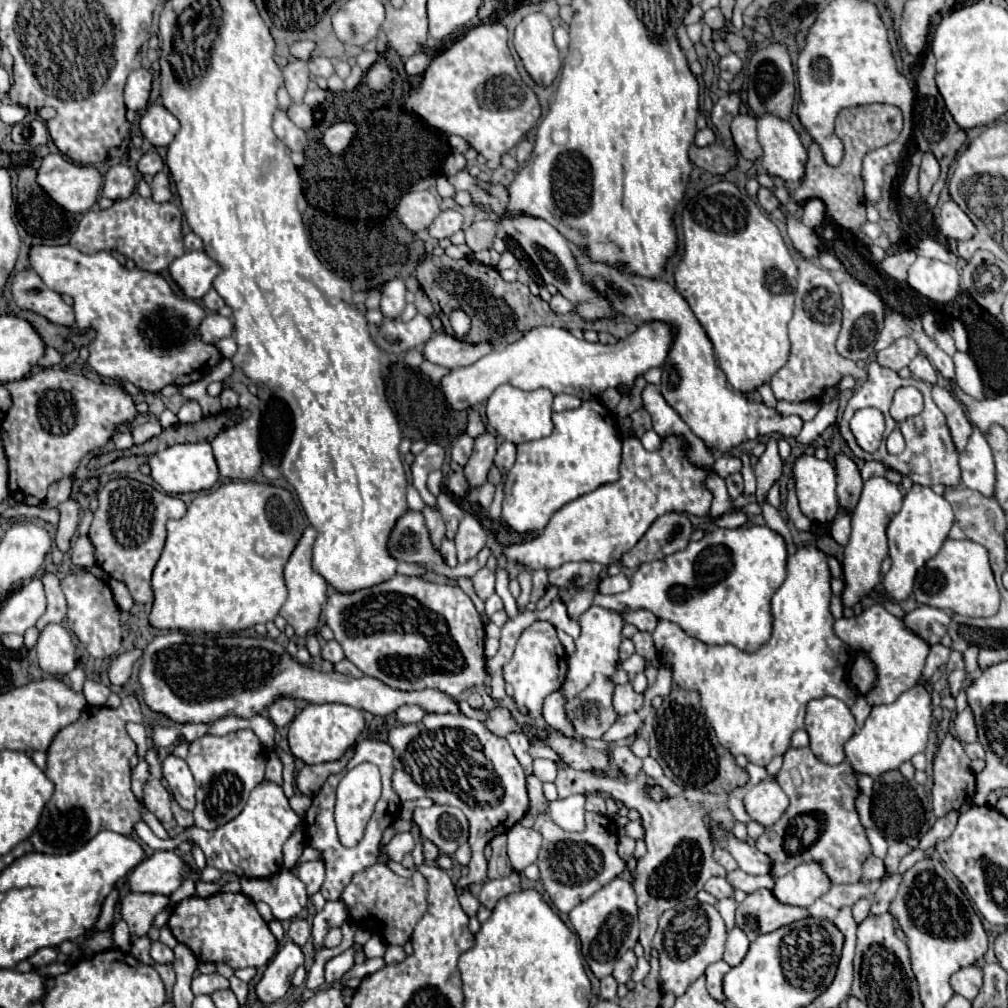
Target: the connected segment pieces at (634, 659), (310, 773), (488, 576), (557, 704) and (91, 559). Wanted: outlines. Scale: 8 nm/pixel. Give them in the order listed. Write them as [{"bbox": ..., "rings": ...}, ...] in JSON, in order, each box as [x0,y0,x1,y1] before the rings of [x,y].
[{"bbox":[621,654,647,680],"rings":[[[633,654],[631,658],[627,658],[627,660],[621,664],[621,668],[629,674],[629,680],[631,680],[637,672],[641,672],[645,666],[647,666],[647,660],[645,660],[643,656],[639,656],[639,654]]]},{"bbox":[297,748,353,796],"rings":[[[353,748],[347,750],[347,754],[337,760],[337,762],[325,762],[325,764],[317,764],[317,766],[305,766],[299,776],[297,776],[297,788],[301,794],[305,796],[313,796],[315,792],[319,792],[319,788],[325,784],[329,774],[337,774],[345,768],[347,760],[353,756]]]},{"bbox":[473,568,495,600],"rings":[[[481,568],[475,576],[473,576],[473,586],[475,592],[481,600],[485,600],[487,596],[491,596],[495,592],[495,574],[489,568]]]},{"bbox":[543,692,577,738],"rings":[[[553,692],[553,694],[549,694],[545,698],[545,702],[543,702],[543,718],[551,728],[563,732],[565,736],[577,738],[575,732],[571,732],[571,724],[567,724],[567,716],[563,712],[563,694],[561,692]]]},{"bbox":[71,536,95,568],"rings":[[[79,536],[75,546],[71,548],[71,560],[73,564],[81,568],[93,568],[95,566],[95,548],[87,536]]]}]

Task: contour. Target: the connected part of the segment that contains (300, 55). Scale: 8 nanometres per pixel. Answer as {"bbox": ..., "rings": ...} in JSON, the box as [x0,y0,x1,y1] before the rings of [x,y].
{"bbox":[291,42,315,60],"rings":[[[295,42],[295,44],[291,46],[291,54],[293,54],[297,60],[309,60],[313,48],[315,48],[315,44],[311,44],[311,42]]]}

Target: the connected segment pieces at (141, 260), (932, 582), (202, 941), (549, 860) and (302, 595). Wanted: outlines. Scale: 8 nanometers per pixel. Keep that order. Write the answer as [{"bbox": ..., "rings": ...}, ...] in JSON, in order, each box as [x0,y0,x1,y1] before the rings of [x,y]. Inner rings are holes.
[{"bbox":[69,192,185,272],"rings":[[[133,192],[127,200],[117,200],[107,210],[85,212],[69,244],[85,254],[95,254],[99,250],[117,250],[127,260],[131,258],[137,268],[147,272],[161,272],[175,258],[185,254],[181,222],[183,216],[173,202],[155,204],[151,198],[143,198],[137,192]]]},{"bbox":[913,540,999,616],"rings":[[[945,540],[939,554],[917,572],[913,594],[919,604],[963,616],[993,616],[999,610],[999,590],[989,566],[987,550],[971,540]]]},{"bbox":[169,894,277,970],"rings":[[[213,894],[209,898],[191,896],[177,904],[169,918],[173,936],[187,944],[199,960],[225,962],[233,970],[237,968],[263,968],[277,952],[277,938],[271,934],[267,922],[257,912],[253,900],[245,894]]]},{"bbox":[535,812,625,912],"rings":[[[587,812],[587,828],[583,832],[565,832],[547,814],[539,814],[535,830],[543,836],[537,862],[541,870],[541,882],[555,908],[561,912],[571,912],[579,902],[587,900],[625,870],[625,862],[617,854],[617,832],[613,820],[607,816]]]},{"bbox":[281,526,327,636],"rings":[[[307,526],[303,536],[299,538],[295,550],[291,552],[287,564],[285,564],[285,582],[287,582],[287,590],[289,596],[281,608],[281,616],[295,628],[297,636],[307,636],[309,632],[315,632],[319,626],[319,612],[323,602],[327,600],[327,582],[323,580],[323,576],[319,572],[315,572],[313,568],[313,542],[317,538],[317,530],[313,526]]]}]

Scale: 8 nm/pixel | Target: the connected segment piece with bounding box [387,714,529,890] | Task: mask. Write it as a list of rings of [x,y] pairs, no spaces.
[[[427,714],[417,724],[393,726],[387,732],[387,744],[395,752],[393,790],[401,802],[429,796],[437,804],[461,808],[469,820],[469,848],[471,848],[471,860],[467,864],[469,872],[457,882],[457,890],[463,890],[475,882],[483,882],[487,874],[487,860],[483,856],[485,844],[493,840],[497,834],[505,834],[513,824],[517,824],[525,816],[529,808],[525,790],[525,772],[519,760],[515,758],[509,742],[505,738],[491,736],[485,724],[475,718],[467,718],[463,714]]]

